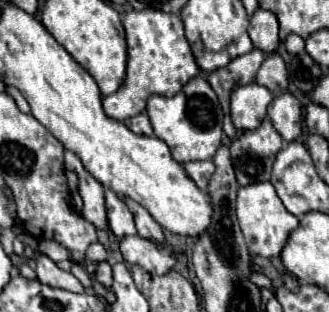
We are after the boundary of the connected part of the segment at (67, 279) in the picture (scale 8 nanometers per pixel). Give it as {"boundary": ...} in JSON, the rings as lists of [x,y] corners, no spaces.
{"boundary":[[[40,254],[36,258],[36,274],[38,274],[38,280],[46,286],[52,286],[52,288],[62,288],[62,290],[70,290],[70,292],[76,292],[76,294],[82,294],[84,292],[84,286],[70,274],[70,272],[64,272],[60,270],[48,256]]]}

